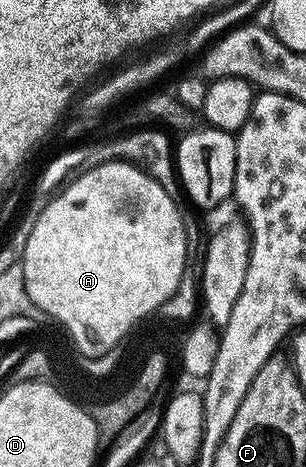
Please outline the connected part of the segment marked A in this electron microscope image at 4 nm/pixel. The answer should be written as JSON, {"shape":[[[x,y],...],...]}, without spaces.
{"shape":[[[112,160],[108,164],[81,171],[63,191],[49,199],[48,205],[42,210],[33,226],[29,241],[26,242],[22,263],[24,265],[25,288],[31,293],[32,300],[43,306],[48,306],[52,313],[57,313],[60,322],[64,321],[75,333],[79,345],[92,352],[100,352],[103,347],[116,343],[119,335],[131,333],[137,327],[137,319],[140,315],[147,313],[152,316],[153,313],[162,308],[163,304],[177,290],[181,277],[186,273],[184,258],[188,254],[190,238],[185,232],[185,217],[180,217],[180,208],[175,202],[174,196],[166,194],[164,187],[148,175],[143,167],[131,162]]]}

